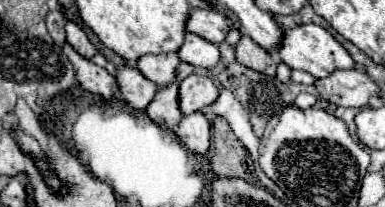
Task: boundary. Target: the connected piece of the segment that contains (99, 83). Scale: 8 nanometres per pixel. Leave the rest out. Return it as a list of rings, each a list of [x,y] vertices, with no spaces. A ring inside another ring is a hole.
[[[68,43],[62,49],[64,49],[64,55],[70,59],[70,63],[74,65],[76,81],[80,83],[80,87],[84,91],[90,91],[94,95],[102,95],[102,99],[106,99],[106,101],[118,97],[116,81],[106,69],[94,65],[90,59],[78,55]]]

